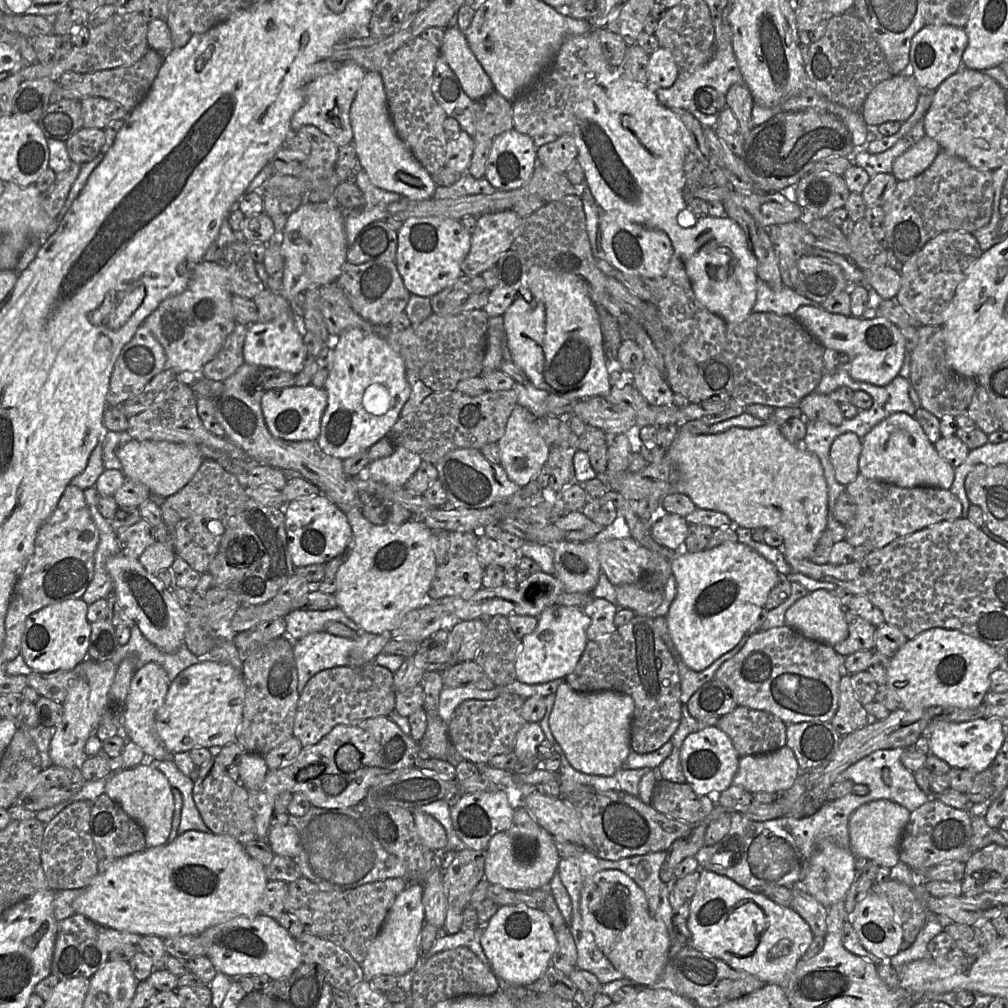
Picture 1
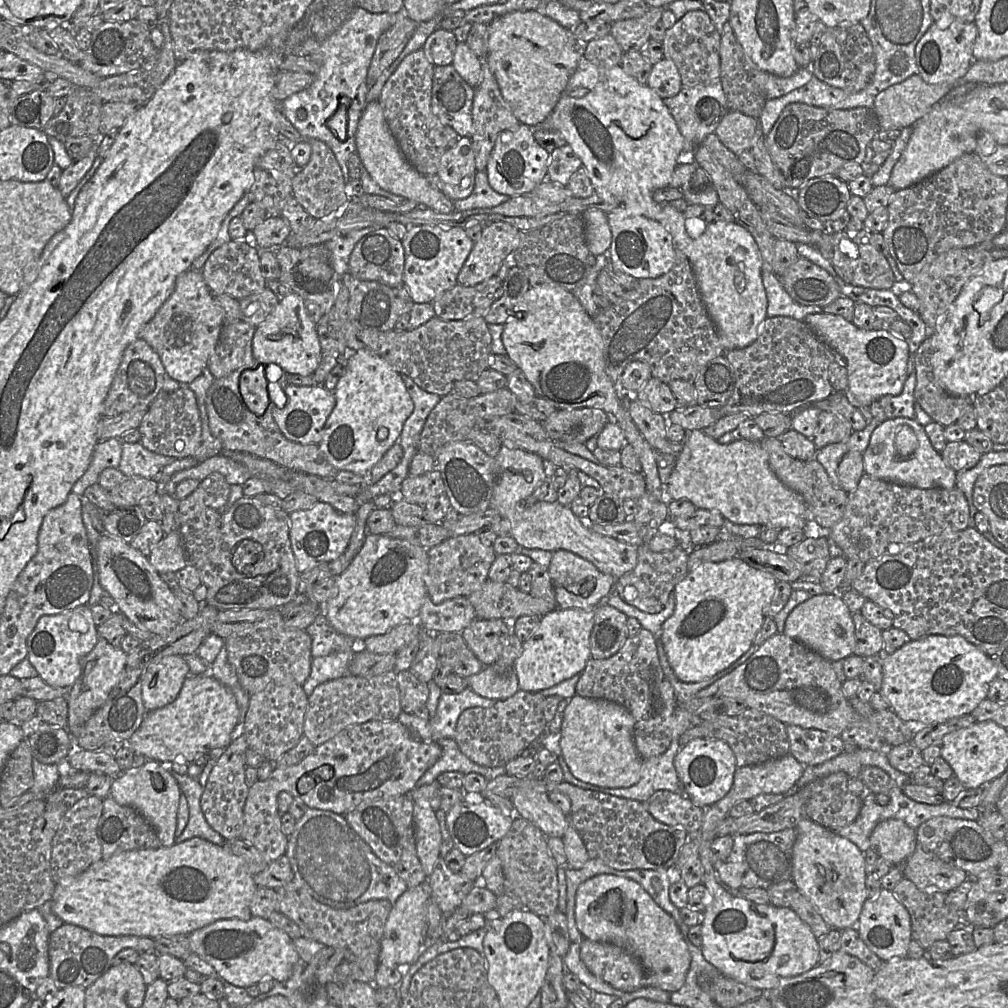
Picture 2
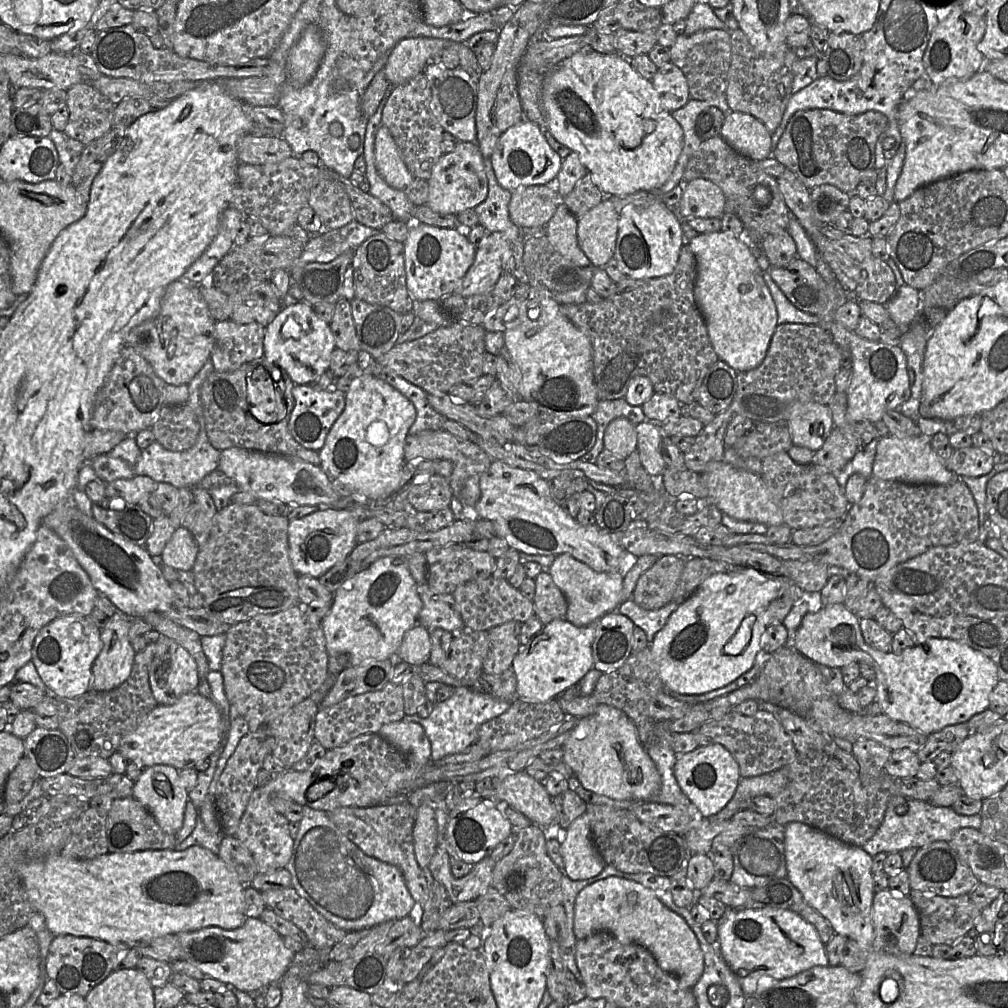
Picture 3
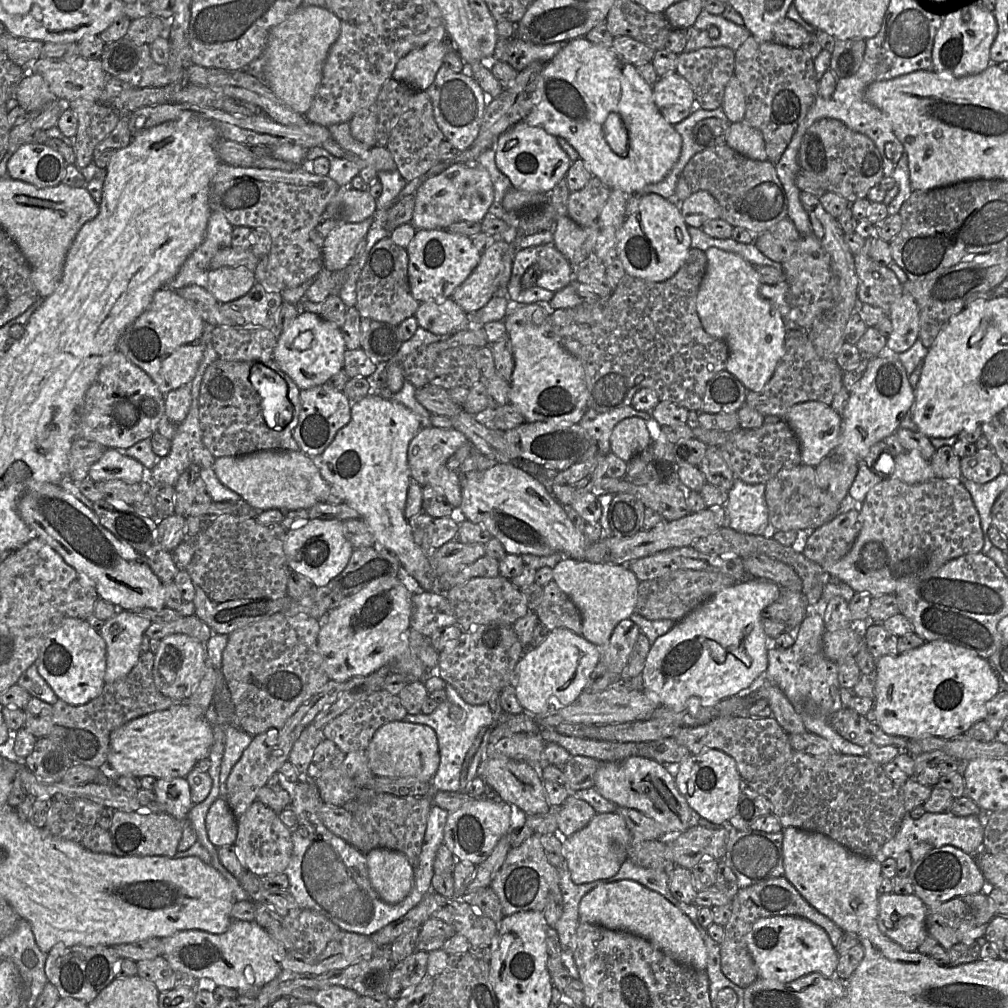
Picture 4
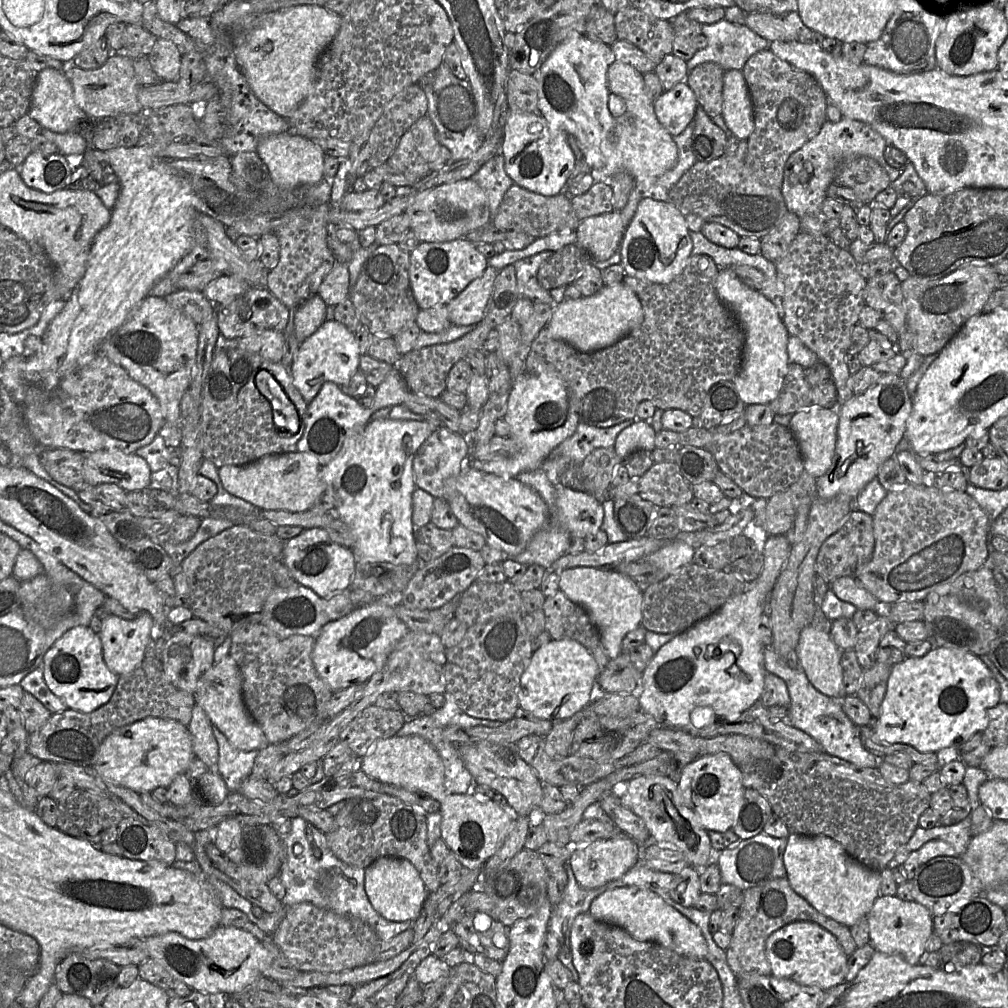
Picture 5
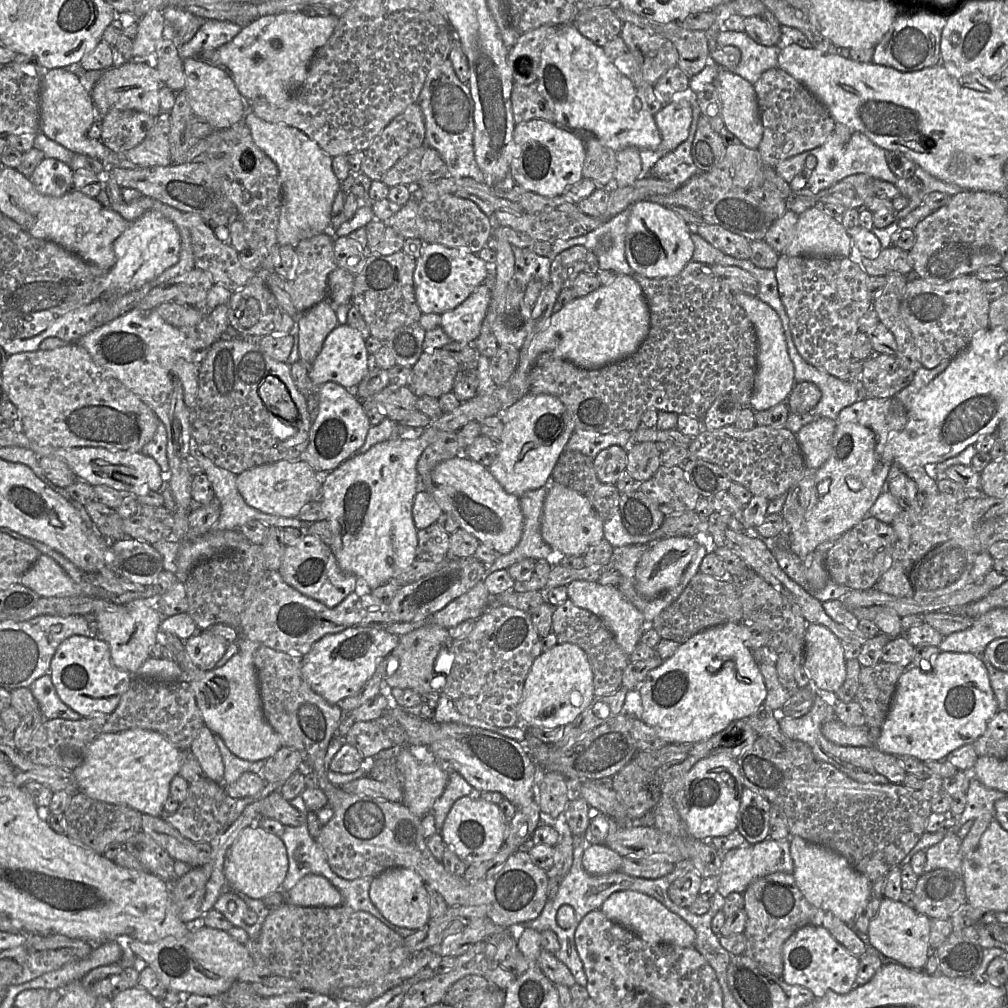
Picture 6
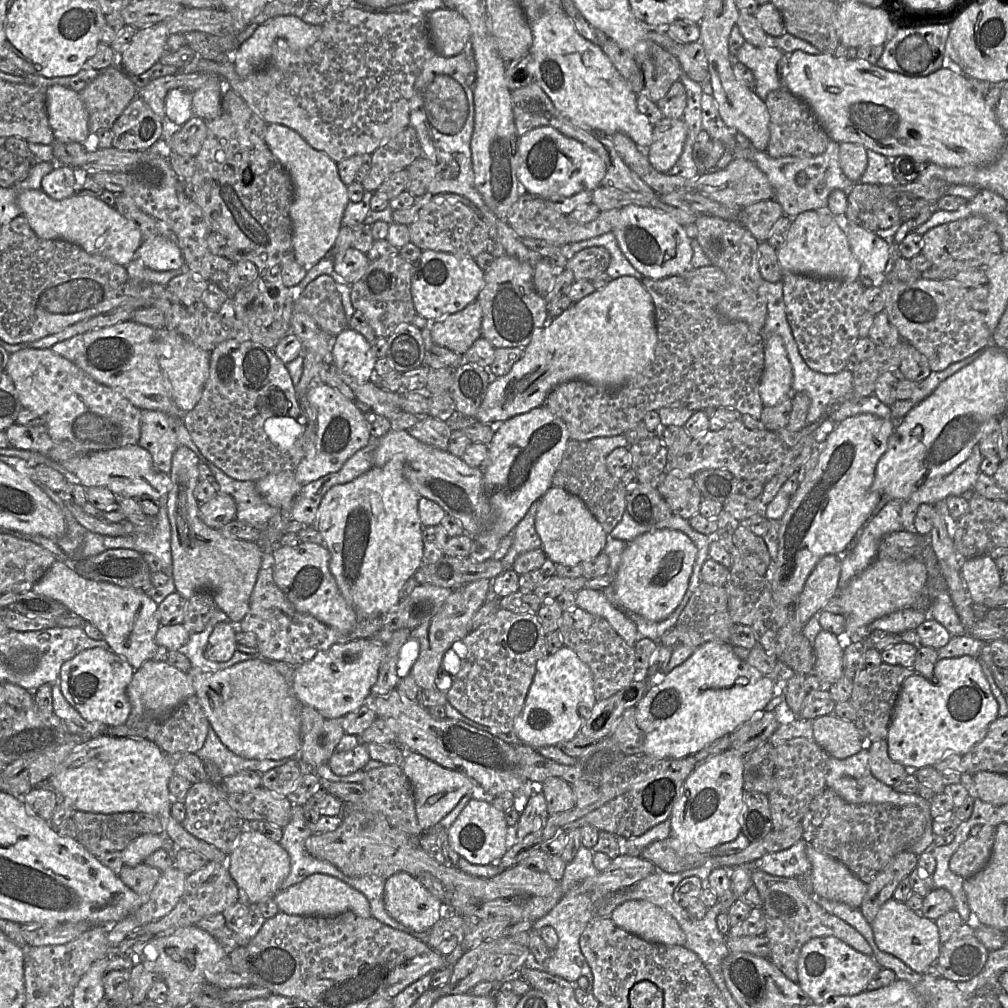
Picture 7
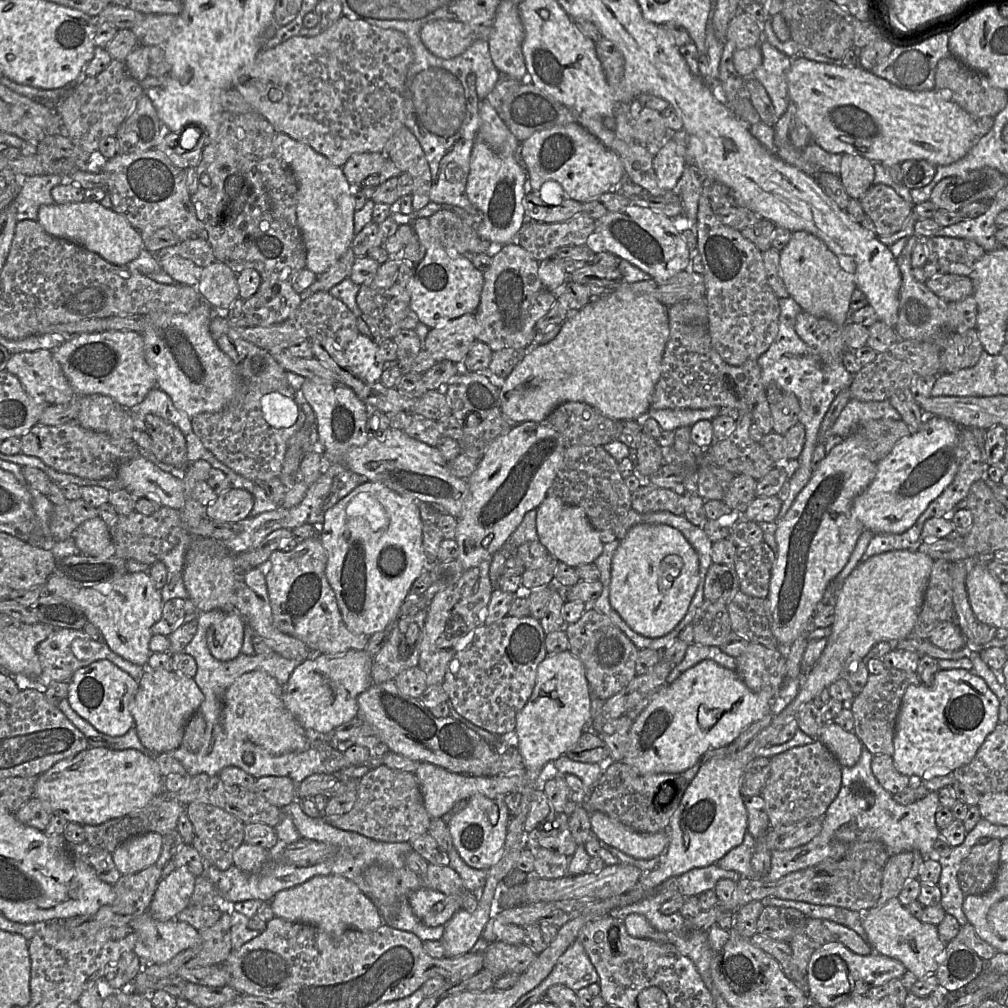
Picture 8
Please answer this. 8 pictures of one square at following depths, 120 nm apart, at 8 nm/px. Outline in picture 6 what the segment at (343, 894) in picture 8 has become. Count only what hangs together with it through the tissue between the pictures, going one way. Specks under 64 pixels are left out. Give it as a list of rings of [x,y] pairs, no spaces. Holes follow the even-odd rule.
[[[309,874],[285,893],[285,902],[301,907],[338,907],[343,905],[343,897],[327,878]]]

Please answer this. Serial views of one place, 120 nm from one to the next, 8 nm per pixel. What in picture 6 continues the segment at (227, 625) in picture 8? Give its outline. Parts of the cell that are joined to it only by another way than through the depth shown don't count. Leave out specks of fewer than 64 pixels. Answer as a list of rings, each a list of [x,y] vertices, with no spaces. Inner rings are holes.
[[[209,630],[200,632],[184,641],[185,650],[192,663],[201,670],[212,670],[224,656],[228,642]]]

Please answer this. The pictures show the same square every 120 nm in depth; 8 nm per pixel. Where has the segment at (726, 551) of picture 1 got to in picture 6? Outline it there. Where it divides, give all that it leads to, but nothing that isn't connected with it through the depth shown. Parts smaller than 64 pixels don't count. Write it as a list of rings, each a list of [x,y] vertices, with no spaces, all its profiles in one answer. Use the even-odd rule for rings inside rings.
[[[743,622],[726,623],[695,634],[680,644],[676,652],[659,667],[650,671],[639,686],[642,720],[667,744],[702,742],[727,728],[733,721],[747,719],[764,703],[767,690],[752,650],[741,640],[743,628]]]

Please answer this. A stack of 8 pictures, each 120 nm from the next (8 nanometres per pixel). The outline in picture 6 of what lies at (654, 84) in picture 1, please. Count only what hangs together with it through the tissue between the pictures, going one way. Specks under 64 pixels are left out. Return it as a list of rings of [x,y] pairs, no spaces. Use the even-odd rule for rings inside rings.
[[[686,98],[674,99],[665,104],[654,118],[662,138],[658,152],[663,156],[687,139],[692,122],[691,103]]]

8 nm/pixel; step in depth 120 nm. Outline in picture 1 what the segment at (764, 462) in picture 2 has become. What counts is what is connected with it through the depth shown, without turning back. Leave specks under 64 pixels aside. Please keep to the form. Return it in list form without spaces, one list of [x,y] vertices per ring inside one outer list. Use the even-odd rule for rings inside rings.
[[[772,421],[756,428],[731,427],[718,434],[693,434],[678,429],[667,450],[678,474],[677,491],[686,494],[701,509],[726,514],[736,527],[764,528],[783,537],[783,555],[788,563],[811,557],[823,531],[827,528],[827,484],[818,457],[801,445],[789,442]]]

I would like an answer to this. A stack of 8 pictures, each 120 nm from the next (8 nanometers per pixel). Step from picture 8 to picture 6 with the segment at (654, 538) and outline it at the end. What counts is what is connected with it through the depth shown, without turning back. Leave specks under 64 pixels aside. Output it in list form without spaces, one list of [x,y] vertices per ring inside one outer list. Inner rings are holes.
[[[692,536],[661,538],[647,543],[649,548],[642,555],[636,568],[636,590],[648,599],[653,599],[676,587],[695,556],[699,543]]]

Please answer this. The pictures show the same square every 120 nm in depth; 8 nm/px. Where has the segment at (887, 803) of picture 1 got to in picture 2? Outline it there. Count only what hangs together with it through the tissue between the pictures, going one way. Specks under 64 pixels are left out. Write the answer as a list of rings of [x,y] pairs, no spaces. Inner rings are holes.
[[[899,819],[879,822],[870,835],[870,845],[892,866],[904,863],[917,847],[915,830]]]

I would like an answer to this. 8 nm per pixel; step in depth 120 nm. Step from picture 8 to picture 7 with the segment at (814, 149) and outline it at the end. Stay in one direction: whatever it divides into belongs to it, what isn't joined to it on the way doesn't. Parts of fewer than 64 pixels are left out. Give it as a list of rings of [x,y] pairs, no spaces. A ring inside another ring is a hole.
[[[829,140],[826,150],[819,155],[771,157],[766,151],[759,151],[754,147],[733,151],[734,158],[744,158],[753,162],[768,178],[774,189],[774,199],[781,205],[784,214],[793,218],[802,212],[827,207],[829,194],[835,190],[842,190],[848,194],[854,182],[848,179],[840,167],[839,143]],[[800,171],[806,172],[808,182],[798,185],[796,176]]]

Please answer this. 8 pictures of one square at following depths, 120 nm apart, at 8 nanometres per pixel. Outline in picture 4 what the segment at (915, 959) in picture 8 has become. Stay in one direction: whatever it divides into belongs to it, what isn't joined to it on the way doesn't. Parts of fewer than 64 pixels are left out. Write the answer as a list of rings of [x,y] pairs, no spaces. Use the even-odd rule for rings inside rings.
[[[880,894],[877,925],[880,932],[905,951],[917,951],[927,933],[927,906],[915,894]]]

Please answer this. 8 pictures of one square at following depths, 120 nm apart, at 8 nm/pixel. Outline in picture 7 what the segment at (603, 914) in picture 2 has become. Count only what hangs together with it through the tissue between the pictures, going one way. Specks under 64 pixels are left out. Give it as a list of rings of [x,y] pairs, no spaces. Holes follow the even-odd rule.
[[[627,900],[610,915],[620,928],[653,943],[685,944],[685,934],[678,922],[664,909],[645,900]]]

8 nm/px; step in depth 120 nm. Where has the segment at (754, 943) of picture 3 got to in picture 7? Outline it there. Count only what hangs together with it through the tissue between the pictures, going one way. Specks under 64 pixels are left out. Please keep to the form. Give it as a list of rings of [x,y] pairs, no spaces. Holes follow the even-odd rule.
[[[833,936],[815,937],[801,948],[798,984],[814,1004],[825,1004],[835,996],[853,996],[867,990],[867,985],[882,967],[873,956],[865,955]]]

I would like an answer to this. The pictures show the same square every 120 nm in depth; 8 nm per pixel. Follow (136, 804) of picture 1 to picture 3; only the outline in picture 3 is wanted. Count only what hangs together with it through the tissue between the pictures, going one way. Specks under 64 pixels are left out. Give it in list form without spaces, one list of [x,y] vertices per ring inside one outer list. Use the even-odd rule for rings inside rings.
[[[161,764],[145,767],[134,782],[132,797],[151,812],[165,832],[178,834],[189,799],[178,769]]]

